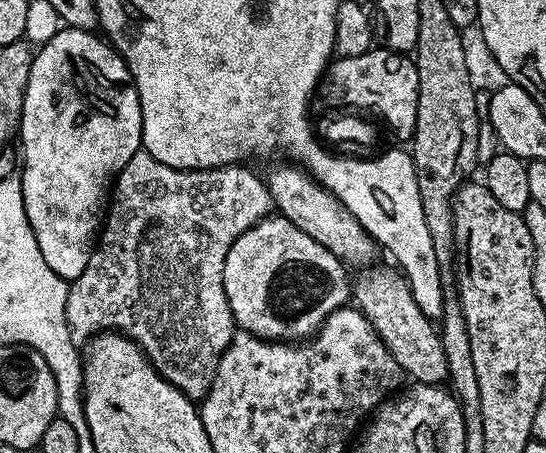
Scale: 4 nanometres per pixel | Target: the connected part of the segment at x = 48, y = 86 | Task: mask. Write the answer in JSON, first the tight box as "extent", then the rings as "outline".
{"extent":[17,27,143,281],"outline":[[[72,27],[59,29],[59,32],[40,51],[34,52],[29,81],[23,98],[23,115],[19,118],[17,135],[18,138],[23,138],[21,190],[25,201],[25,213],[29,217],[29,225],[37,237],[37,245],[41,245],[41,257],[45,257],[45,265],[49,265],[49,269],[53,269],[53,273],[57,273],[63,279],[70,281],[81,277],[81,273],[85,273],[85,265],[89,265],[89,257],[95,249],[97,236],[100,234],[105,218],[105,204],[108,202],[109,192],[115,178],[121,173],[121,169],[125,169],[129,157],[136,155],[143,146],[143,122],[141,121],[139,94],[134,81],[131,80],[126,61],[121,58],[110,43],[104,41],[98,34]]]}

